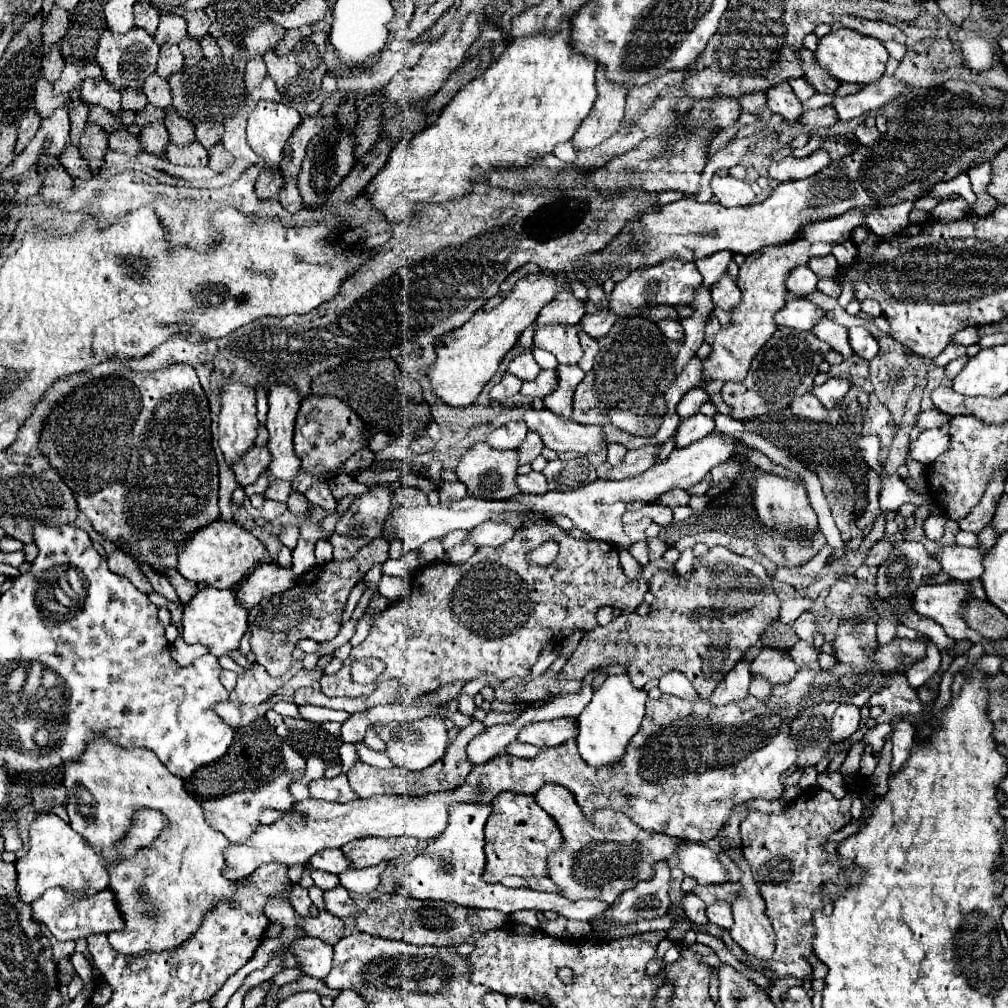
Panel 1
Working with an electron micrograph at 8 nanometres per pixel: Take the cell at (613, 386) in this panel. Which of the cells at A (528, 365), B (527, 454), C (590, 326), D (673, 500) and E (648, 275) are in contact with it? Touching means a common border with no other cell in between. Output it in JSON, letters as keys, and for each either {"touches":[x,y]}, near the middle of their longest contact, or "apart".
{"A":"apart","B":"apart","C":{"touches":[604,336]},"D":"apart","E":{"touches":[630,318]}}

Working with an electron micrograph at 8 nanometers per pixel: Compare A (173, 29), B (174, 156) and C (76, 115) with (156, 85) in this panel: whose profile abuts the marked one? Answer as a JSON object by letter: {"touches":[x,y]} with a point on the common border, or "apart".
{"A":"apart","B":"apart","C":"apart"}

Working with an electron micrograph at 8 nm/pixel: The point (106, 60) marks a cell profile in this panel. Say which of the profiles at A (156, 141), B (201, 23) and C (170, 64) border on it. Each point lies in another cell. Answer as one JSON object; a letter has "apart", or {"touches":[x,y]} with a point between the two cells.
{"A":"apart","B":"apart","C":{"touches":[157,59]}}

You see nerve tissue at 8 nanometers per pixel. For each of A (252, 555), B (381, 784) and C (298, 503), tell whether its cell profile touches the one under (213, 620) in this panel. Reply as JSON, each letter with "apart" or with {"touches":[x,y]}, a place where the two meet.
{"A":{"touches":[217,587]},"B":"apart","C":"apart"}

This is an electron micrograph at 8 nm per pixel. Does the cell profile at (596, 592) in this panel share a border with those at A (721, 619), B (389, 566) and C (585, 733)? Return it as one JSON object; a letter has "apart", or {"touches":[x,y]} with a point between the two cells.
{"A":{"touches":[627,612]},"B":{"touches":[413,572]},"C":"apart"}

